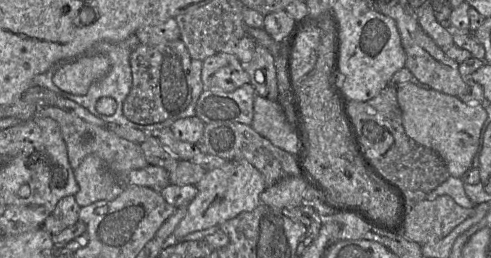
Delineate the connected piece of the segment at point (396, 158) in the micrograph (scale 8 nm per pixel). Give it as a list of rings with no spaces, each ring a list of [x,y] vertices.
[[[387,85],[378,95],[364,102],[349,100],[348,112],[366,156],[384,177],[404,192],[409,207],[426,199],[432,190],[451,176],[437,152],[418,144],[406,134],[397,88]]]

